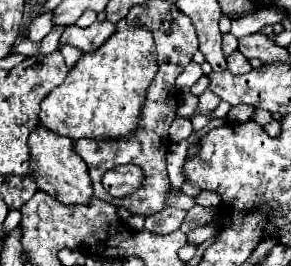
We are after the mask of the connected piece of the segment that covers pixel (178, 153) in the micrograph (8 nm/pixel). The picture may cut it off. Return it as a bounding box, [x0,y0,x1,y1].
[166,118,226,191]

